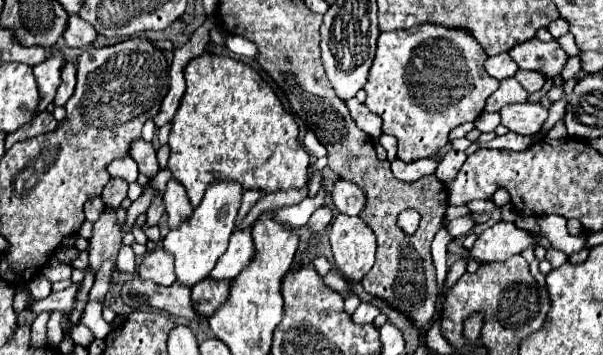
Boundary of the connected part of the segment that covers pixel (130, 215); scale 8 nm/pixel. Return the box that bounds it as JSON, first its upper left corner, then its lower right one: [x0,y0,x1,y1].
[122,185,156,232]

